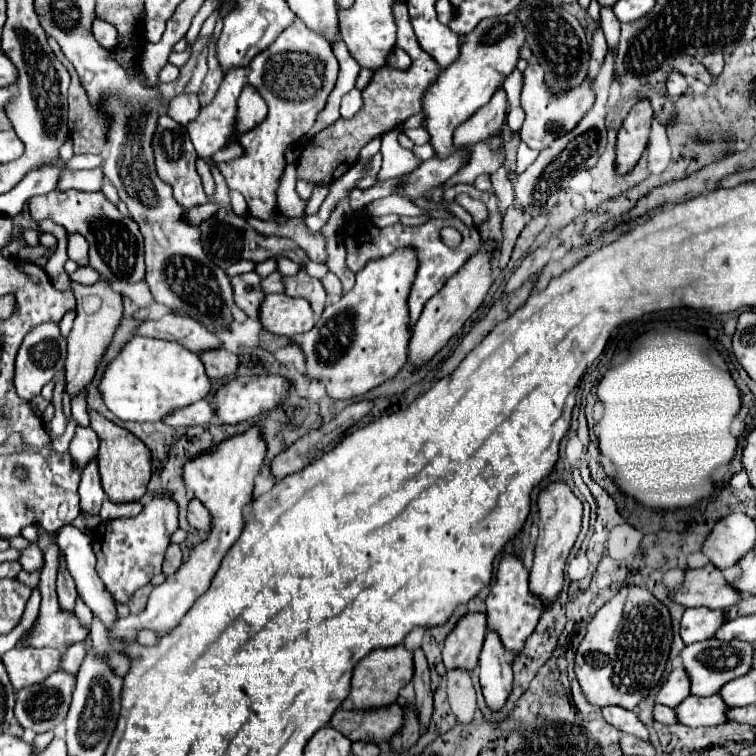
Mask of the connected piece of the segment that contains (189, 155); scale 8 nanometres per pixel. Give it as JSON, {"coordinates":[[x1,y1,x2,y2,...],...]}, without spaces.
{"coordinates":[[161,115,155,137,153,137,153,151,155,151,155,167,157,167,159,177,175,187,175,199,185,209,191,209,195,205,203,205,209,201,205,191,203,191,201,177,199,177,197,165,195,165,197,153,193,149,193,143,189,139,189,131,185,125,173,121,169,115]]}

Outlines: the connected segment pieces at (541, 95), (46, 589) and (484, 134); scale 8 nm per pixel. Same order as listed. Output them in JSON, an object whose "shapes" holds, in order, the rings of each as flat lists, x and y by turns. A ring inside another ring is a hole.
{"shapes":[[[531,61,527,65,527,69,523,71,523,89,521,89,521,107,525,111,525,123,519,131,521,141,525,141,531,149,545,149,549,147,557,137,561,137,567,131,573,131,577,127,577,123,581,121,581,115,585,115,593,101,595,101,595,93,591,87,593,77,587,75,585,83,567,89,565,93,553,93,543,79,543,69,541,65,537,65,537,61]],[[33,523,39,531,39,539,37,539,37,545,39,549,43,549,43,555,45,555,45,567,41,571,41,579,39,579,39,591,41,591,41,609,39,609,39,617,37,617,37,623,33,627,33,633,29,635,29,639,23,643,23,645,33,645,33,647,57,647,57,649,63,649,65,645,73,645,73,643,79,643,83,641,91,627,89,625,81,625,81,621,73,615,73,613,65,613,59,609,59,603,57,603,57,593,55,593,55,579,57,579,57,565,59,565,59,545,57,541,41,527,41,523]],[[499,89,491,97,489,105,481,107,477,113,473,113,473,117,469,117,469,121,465,121,455,129,453,143,457,147,473,147,481,139,499,135,505,123,505,115,507,115,507,95,503,89]]]}

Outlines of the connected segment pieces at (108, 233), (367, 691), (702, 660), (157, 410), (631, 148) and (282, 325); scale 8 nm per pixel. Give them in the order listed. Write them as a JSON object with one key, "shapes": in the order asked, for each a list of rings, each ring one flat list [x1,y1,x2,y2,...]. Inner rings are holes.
{"shapes":[[[51,191,29,199,31,217,35,221,51,219,67,229,67,233,81,233,89,241,89,267,93,267,105,281,137,283,145,279,143,237,131,217,123,217,119,209,103,195,103,191]],[[403,645,377,649,357,663,351,679,351,693,341,707,343,709,381,709,383,705,391,705,397,701,399,691,411,681,411,677,413,677,413,655]],[[715,637,687,645,681,651,683,657,683,667,689,673,691,679,691,693,699,697,709,697,719,693,719,689,737,677,743,677,753,669,753,645,747,641,717,641]],[[133,337,123,345,119,355,105,367,105,373,99,383,99,393,107,405,107,409,117,415,123,421,161,421,165,413,169,413,175,407,191,405,199,399,203,399,211,391,209,377,205,375,203,363,197,357,197,353,187,351,179,343,169,343,161,339,149,339,149,337]],[[639,101,623,121,619,133,617,133,617,161,615,161,615,173,627,175,643,155,651,131,653,121,653,109,649,101]],[[267,295,259,307,259,323,273,335,301,335,313,325,313,311,305,299,289,295]]]}

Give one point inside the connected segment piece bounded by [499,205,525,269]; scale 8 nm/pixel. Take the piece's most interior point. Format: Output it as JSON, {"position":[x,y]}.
{"position":[514,221]}

